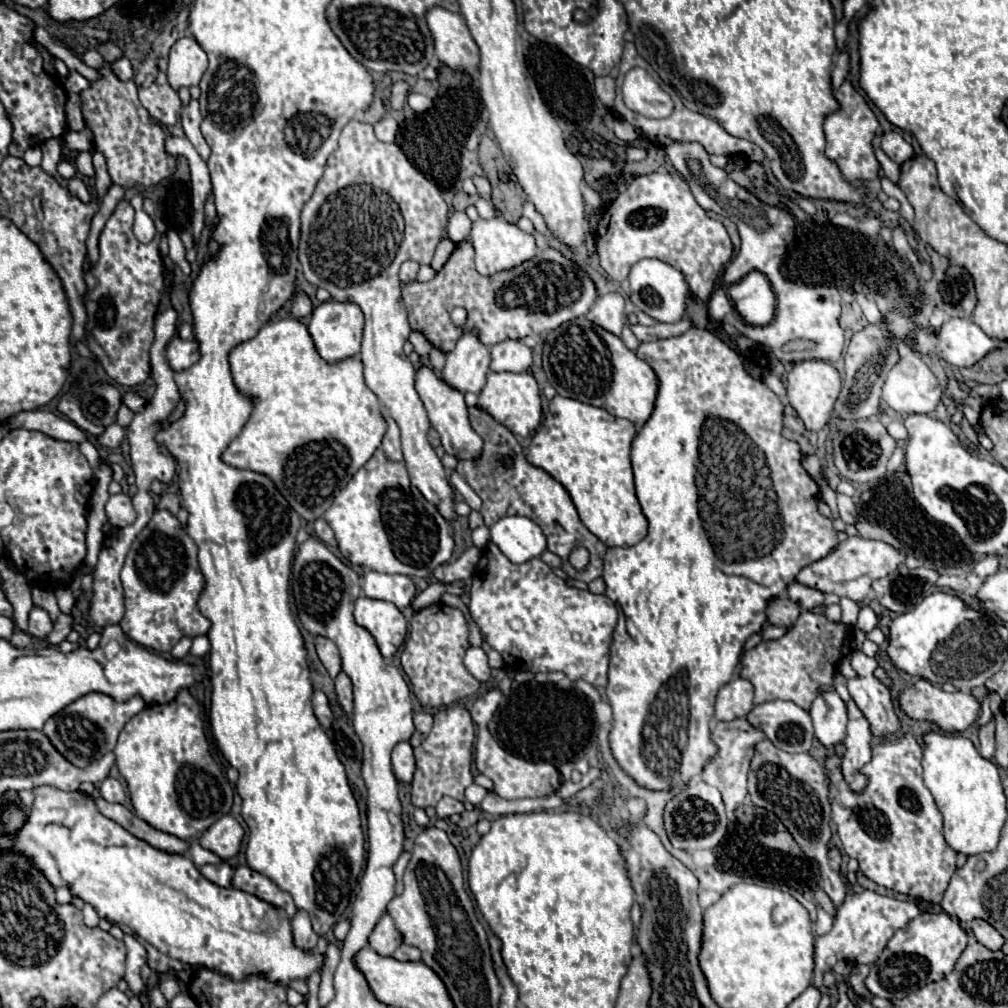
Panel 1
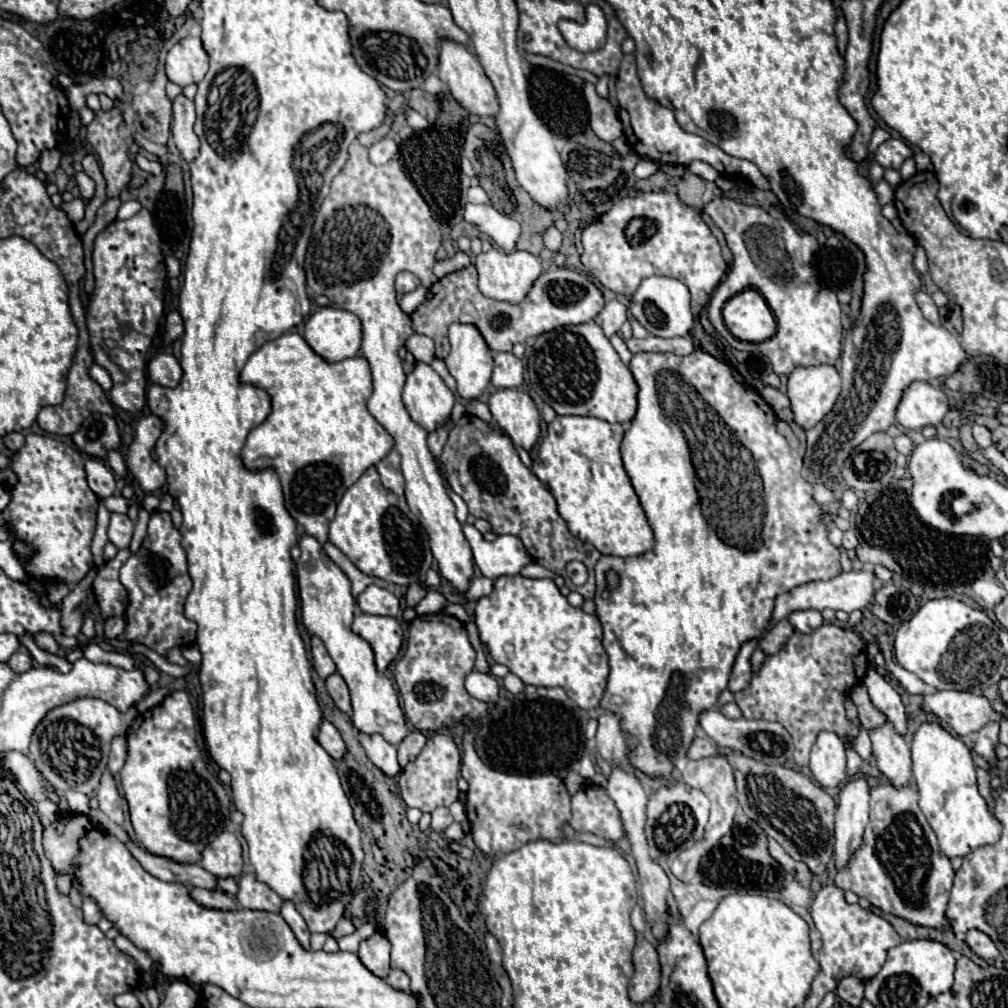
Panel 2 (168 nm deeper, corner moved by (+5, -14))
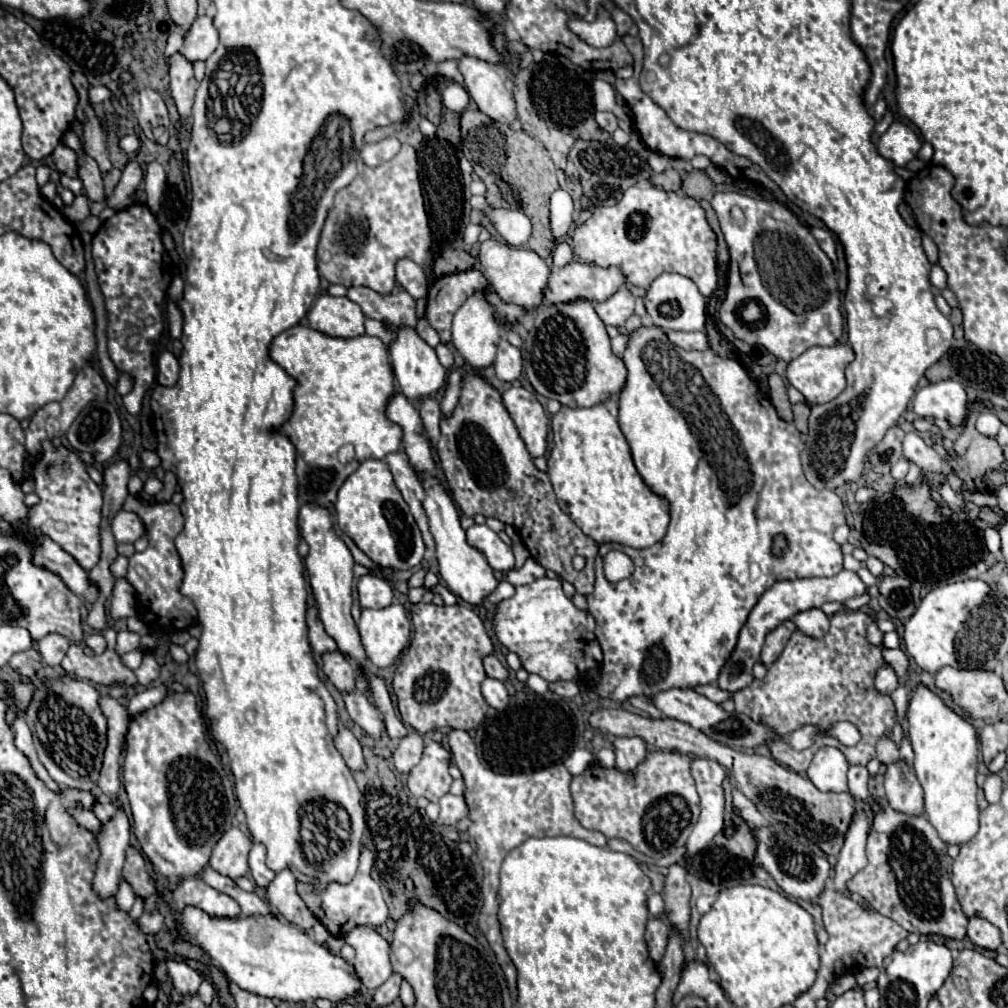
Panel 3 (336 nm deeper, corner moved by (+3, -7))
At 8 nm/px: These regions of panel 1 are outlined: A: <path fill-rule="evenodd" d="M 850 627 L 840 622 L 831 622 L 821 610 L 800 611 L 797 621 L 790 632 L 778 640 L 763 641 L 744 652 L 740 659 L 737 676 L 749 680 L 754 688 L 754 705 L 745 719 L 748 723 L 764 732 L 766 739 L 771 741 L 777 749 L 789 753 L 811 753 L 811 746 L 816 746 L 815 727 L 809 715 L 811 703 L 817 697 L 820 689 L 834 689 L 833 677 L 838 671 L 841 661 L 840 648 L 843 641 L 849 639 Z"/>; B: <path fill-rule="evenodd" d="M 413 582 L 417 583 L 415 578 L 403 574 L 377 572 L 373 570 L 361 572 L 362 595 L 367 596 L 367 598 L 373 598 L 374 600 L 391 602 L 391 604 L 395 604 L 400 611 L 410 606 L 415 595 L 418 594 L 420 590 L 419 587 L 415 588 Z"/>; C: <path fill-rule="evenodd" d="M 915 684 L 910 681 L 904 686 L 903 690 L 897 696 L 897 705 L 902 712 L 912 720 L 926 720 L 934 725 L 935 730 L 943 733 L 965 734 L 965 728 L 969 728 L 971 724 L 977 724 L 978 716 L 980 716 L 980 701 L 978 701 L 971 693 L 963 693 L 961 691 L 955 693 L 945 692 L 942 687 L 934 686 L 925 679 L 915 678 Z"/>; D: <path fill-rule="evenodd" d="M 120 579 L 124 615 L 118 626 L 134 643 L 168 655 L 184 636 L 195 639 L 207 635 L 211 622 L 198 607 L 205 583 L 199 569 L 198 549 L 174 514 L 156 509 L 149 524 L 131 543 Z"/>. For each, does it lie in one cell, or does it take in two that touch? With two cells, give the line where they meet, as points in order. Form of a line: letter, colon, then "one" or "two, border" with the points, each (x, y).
A: two, border (754, 705), (772, 699), (789, 699), (808, 711)
B: one
C: one
D: one

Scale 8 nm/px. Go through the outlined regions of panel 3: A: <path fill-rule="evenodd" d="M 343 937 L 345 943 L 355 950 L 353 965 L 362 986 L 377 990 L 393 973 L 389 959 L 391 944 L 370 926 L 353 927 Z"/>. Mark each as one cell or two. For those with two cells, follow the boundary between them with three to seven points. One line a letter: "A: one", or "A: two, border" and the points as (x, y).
A: one

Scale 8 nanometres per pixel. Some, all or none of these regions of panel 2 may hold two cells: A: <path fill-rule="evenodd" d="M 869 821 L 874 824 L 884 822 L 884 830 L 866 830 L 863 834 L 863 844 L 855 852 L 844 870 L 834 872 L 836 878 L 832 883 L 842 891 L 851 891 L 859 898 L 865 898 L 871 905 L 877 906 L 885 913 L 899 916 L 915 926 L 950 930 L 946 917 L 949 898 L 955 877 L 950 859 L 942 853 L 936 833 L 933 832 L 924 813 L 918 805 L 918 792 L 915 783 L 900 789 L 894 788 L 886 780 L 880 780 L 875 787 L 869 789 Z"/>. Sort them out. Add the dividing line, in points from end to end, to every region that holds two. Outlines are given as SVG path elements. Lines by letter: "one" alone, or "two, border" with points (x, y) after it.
A: one

